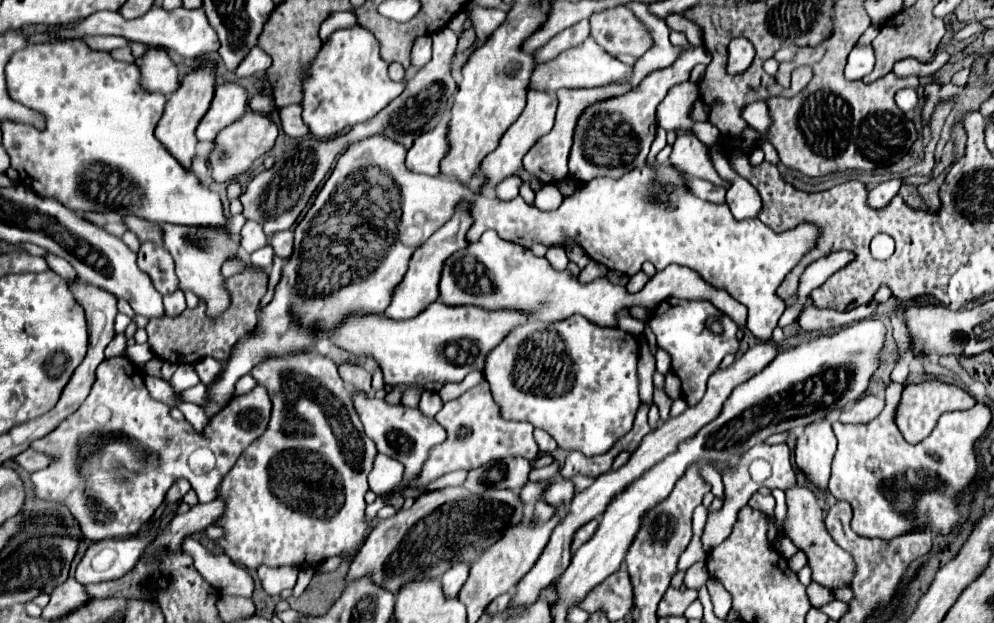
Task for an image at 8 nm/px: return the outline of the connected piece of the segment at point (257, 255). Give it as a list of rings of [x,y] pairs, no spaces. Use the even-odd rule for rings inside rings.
[[[268,244],[268,246],[264,246],[264,248],[260,248],[260,250],[256,250],[252,256],[250,256],[250,262],[254,264],[254,266],[258,266],[258,268],[270,268],[272,266],[272,256],[274,256],[274,252],[272,252],[272,246]]]

